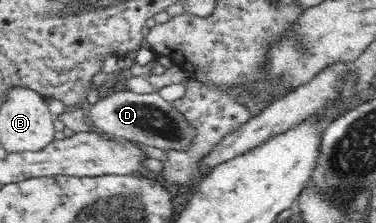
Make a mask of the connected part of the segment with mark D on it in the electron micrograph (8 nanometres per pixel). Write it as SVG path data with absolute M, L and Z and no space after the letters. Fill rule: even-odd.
M121 90L110 96L103 95L97 104L86 104L85 108L87 120L99 132L161 150L186 151L193 144L196 135L194 126L173 107L173 102L163 100L159 93L137 94Z

